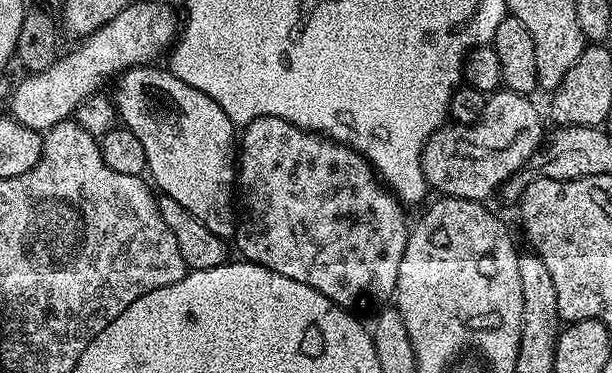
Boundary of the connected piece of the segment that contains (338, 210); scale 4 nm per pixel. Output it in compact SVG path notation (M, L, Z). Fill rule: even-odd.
M257 117L252 123L242 128L241 138L237 143L237 222L233 236L233 247L240 251L242 258L249 263L265 265L265 269L273 269L273 273L282 273L284 277L293 277L293 281L301 281L317 293L325 293L329 301L344 309L355 307L375 307L386 304L395 294L397 285L397 269L401 269L401 257L405 253L409 234L409 219L403 216L404 204L400 203L375 173L375 168L351 147L320 135L318 131L307 131L303 127L293 125L281 117Z

